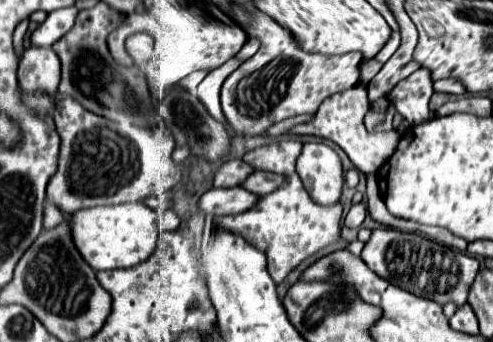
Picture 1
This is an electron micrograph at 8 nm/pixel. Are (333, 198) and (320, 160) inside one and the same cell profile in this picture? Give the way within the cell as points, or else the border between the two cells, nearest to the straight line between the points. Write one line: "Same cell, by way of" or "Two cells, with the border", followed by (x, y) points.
Same cell, by way of (334, 191)

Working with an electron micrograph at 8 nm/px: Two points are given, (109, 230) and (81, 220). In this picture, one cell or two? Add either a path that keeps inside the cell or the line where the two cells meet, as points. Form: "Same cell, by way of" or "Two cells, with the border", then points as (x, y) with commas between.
Same cell, by way of (103, 232)

